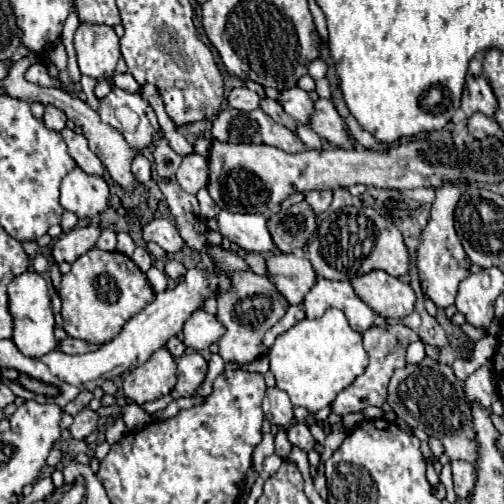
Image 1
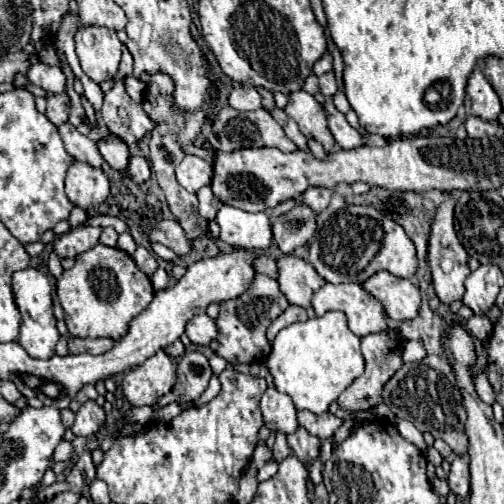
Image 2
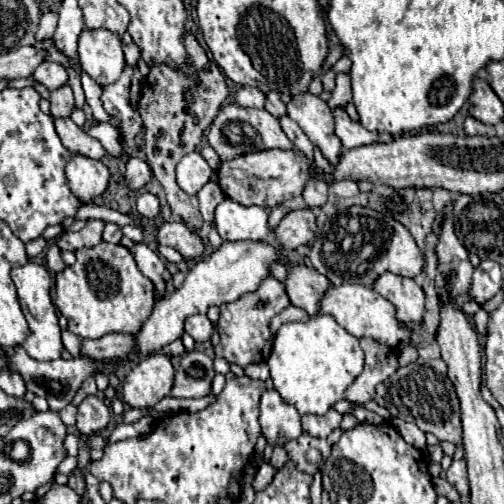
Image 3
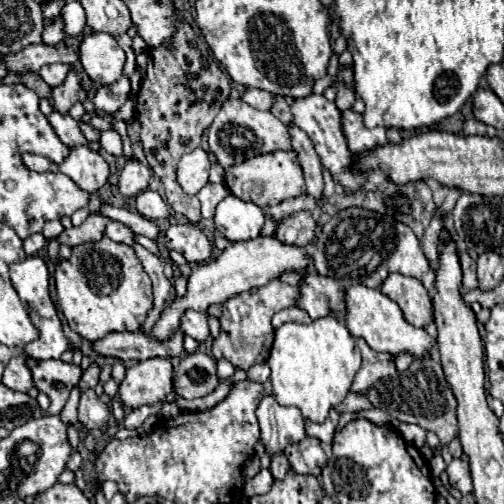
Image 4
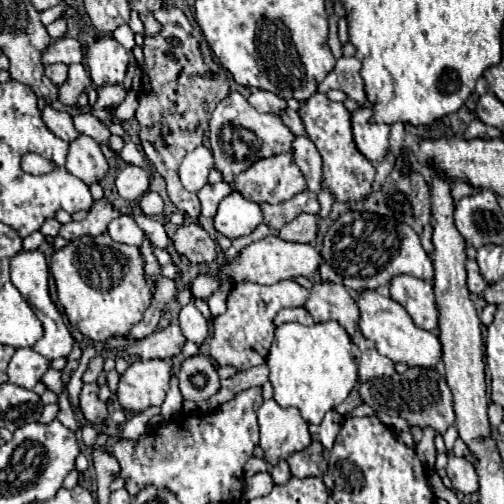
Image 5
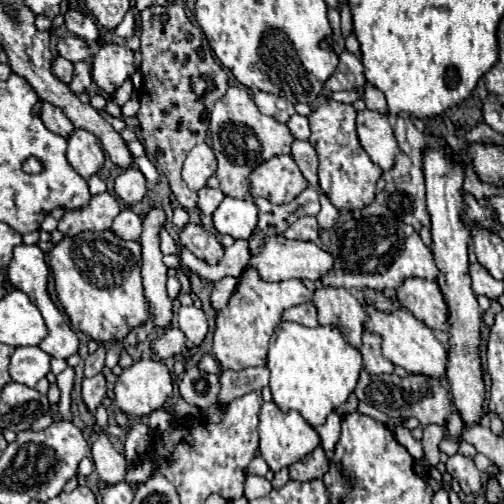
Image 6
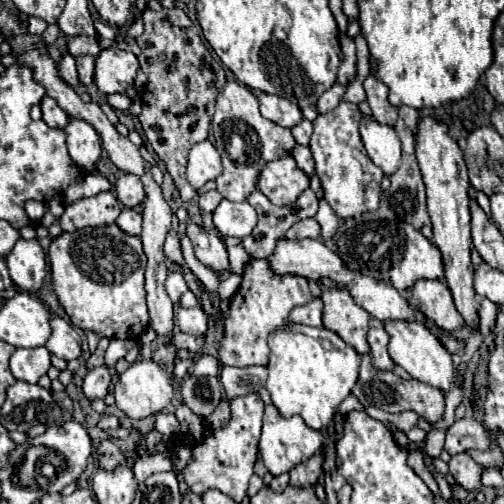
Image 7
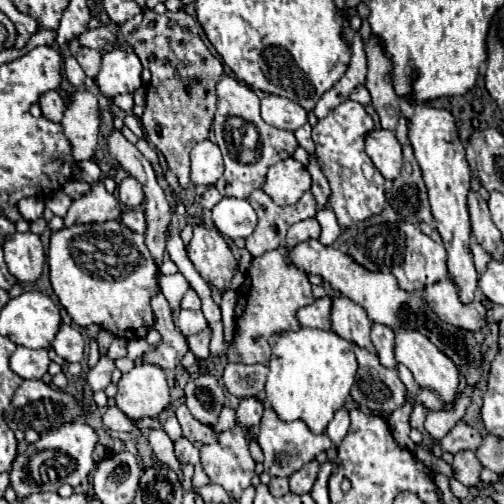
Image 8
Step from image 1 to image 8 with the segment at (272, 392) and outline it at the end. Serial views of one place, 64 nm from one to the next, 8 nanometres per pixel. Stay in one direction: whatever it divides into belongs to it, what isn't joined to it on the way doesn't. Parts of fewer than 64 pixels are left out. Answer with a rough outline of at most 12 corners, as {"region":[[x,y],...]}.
{"region":[[262,414],[258,444],[270,476],[302,470],[332,442],[302,420]]}

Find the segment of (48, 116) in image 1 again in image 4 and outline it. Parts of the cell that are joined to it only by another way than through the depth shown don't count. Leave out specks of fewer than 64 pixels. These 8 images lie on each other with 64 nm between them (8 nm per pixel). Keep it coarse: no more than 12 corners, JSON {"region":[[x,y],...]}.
{"region":[[80,70],[52,90],[54,110],[68,114],[82,88]]}

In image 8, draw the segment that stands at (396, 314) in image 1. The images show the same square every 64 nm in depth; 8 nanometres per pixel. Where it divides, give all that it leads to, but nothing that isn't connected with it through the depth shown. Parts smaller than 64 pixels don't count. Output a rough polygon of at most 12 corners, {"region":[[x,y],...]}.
{"region":[[452,278],[424,288],[432,310],[464,330],[488,326],[488,298],[464,304]]}

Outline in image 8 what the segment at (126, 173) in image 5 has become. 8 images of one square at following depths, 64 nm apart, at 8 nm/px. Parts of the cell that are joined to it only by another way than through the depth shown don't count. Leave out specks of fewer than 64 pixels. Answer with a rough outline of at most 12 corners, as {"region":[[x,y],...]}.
{"region":[[126,176],[118,198],[128,208],[144,202],[142,184]]}

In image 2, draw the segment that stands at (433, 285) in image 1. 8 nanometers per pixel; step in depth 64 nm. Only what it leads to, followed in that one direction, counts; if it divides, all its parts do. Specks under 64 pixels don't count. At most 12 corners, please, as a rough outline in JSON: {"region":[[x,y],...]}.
{"region":[[454,198],[434,218],[428,264],[440,302],[464,296],[468,252],[454,230]]}

